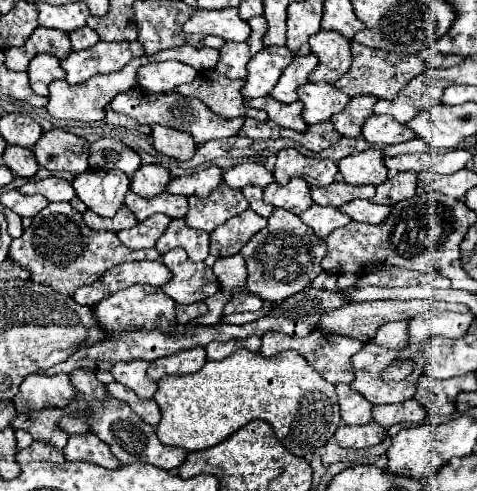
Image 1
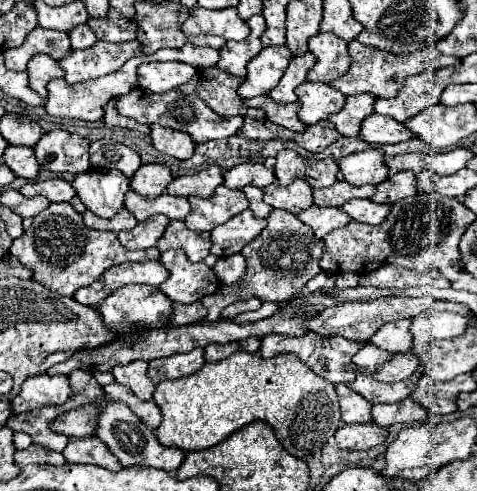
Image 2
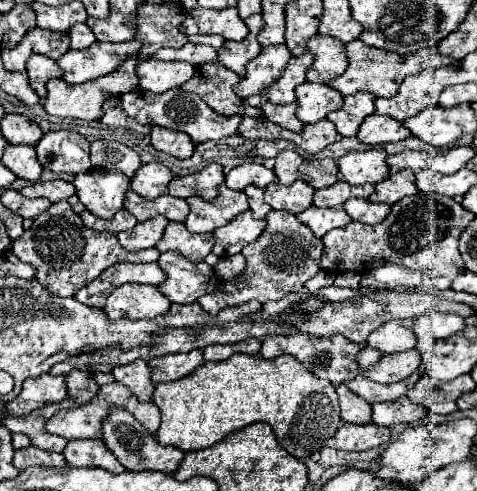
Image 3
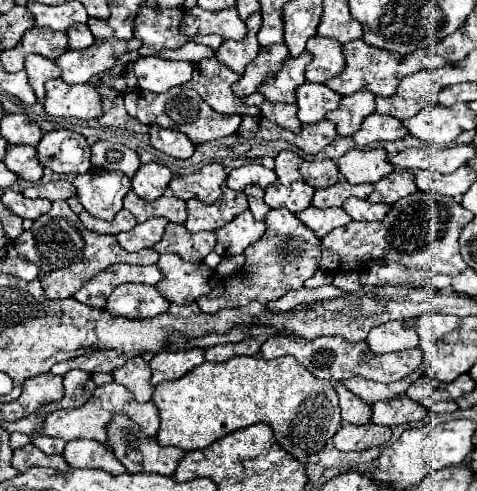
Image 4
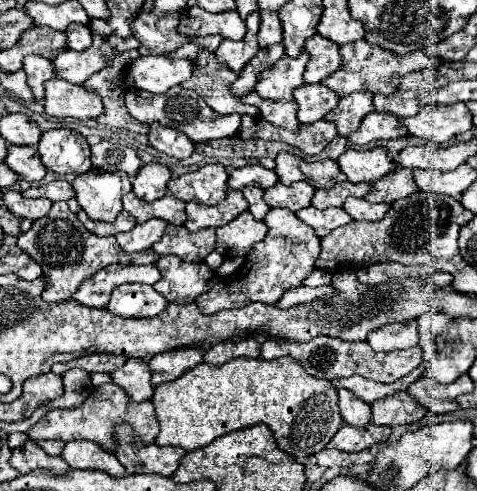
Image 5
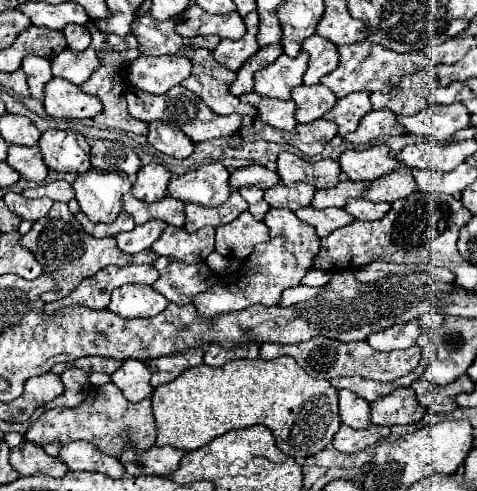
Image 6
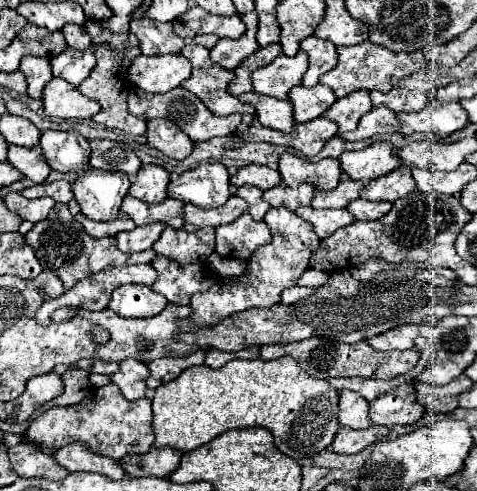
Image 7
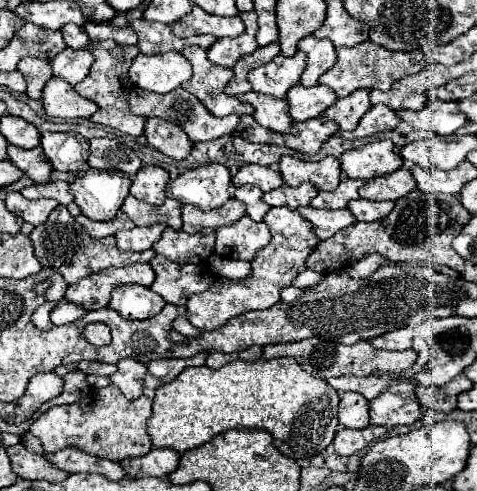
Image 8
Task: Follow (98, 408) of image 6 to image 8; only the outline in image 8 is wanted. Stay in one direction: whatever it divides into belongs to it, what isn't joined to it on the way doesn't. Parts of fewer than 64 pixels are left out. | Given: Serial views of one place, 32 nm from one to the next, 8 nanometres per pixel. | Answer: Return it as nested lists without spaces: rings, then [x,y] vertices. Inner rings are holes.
[[[110,384],[90,396],[84,396],[80,402],[50,408],[32,422],[30,432],[42,440],[42,446],[48,454],[56,454],[66,446],[74,446],[82,448],[86,454],[120,462],[124,458],[144,456],[152,450],[152,440],[146,432],[150,412],[152,400],[148,396],[142,394],[136,400],[128,400],[114,384]]]

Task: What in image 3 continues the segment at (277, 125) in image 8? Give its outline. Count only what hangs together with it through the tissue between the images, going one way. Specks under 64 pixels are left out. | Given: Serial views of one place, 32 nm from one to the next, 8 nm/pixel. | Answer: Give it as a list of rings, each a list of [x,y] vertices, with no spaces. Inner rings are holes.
[[[260,94],[250,96],[244,102],[248,106],[258,106],[270,122],[274,122],[274,124],[278,124],[278,126],[282,126],[286,130],[292,130],[292,132],[302,132],[302,122],[296,118],[296,108],[298,108],[296,102],[286,104],[286,106],[276,106],[272,102],[268,102],[268,100],[260,100]]]

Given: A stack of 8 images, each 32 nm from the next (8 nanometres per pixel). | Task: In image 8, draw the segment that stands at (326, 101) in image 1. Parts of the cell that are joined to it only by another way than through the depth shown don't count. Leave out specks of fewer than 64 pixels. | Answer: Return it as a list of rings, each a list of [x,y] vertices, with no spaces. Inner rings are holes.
[[[300,84],[292,86],[286,94],[288,102],[288,114],[292,120],[310,120],[320,116],[328,106],[332,106],[336,100],[336,94],[322,84],[316,84],[312,88],[304,88]]]

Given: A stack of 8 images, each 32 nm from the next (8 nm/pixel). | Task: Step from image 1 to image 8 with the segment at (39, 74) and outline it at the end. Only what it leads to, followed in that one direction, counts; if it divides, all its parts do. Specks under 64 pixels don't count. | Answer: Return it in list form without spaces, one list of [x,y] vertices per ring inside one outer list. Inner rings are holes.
[[[24,58],[24,60],[20,60],[18,70],[24,74],[26,84],[28,84],[26,96],[32,98],[32,100],[40,100],[44,84],[52,78],[50,62],[40,60],[40,58]]]

